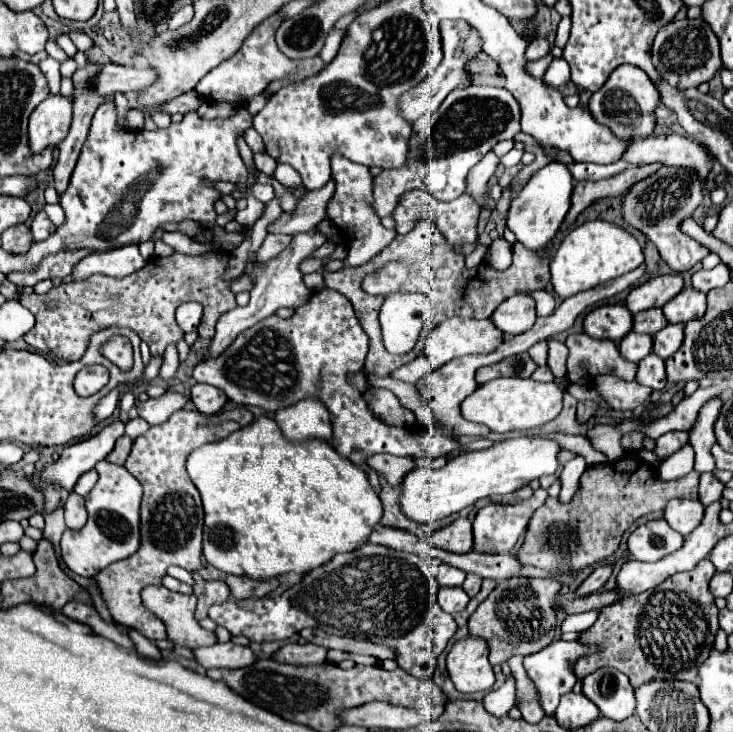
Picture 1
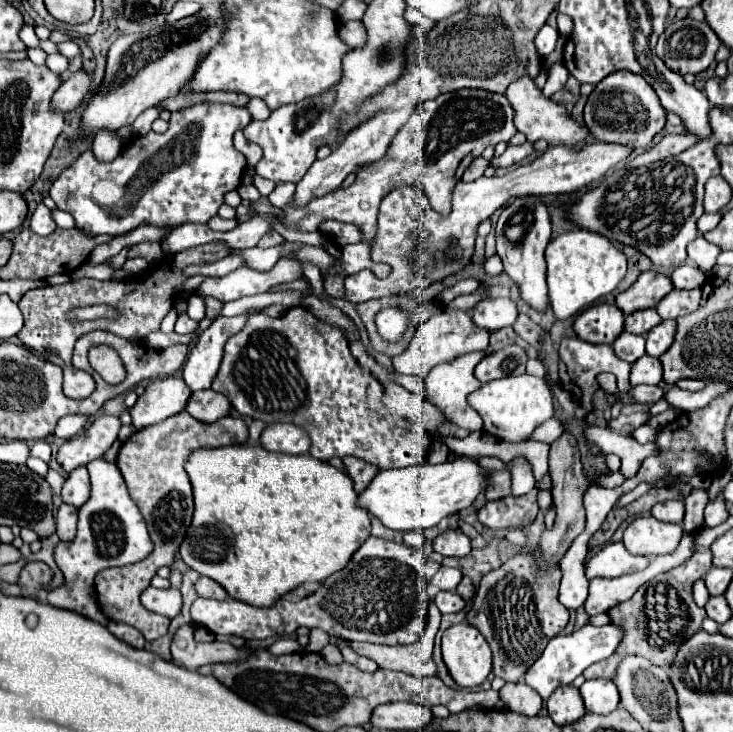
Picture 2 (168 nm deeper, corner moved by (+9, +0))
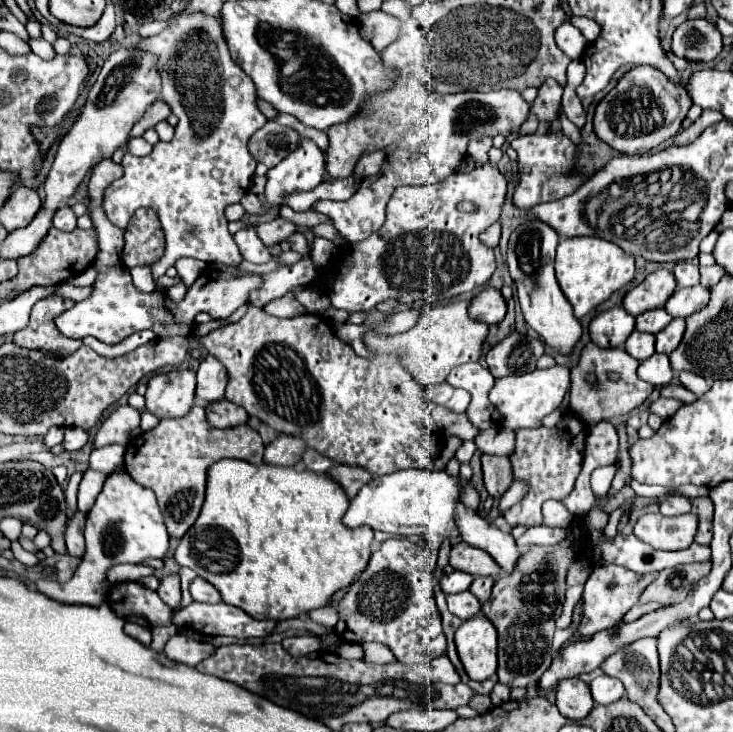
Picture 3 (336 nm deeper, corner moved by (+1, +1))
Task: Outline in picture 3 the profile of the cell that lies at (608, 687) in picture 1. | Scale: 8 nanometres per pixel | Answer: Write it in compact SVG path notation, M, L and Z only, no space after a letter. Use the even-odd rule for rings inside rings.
M601 675L591 681L591 693L593 693L595 703L609 705L613 701L619 701L625 695L625 689L619 679L613 679L609 675Z

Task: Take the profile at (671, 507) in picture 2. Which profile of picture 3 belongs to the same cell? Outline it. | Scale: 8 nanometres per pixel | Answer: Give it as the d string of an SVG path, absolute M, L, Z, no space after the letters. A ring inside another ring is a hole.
M665 495L659 499L659 511L667 517L673 517L673 515L683 515L683 513L689 513L691 511L691 501L683 495Z

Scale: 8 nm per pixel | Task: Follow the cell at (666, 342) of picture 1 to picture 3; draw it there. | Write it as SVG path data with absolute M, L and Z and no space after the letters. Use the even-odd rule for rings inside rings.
M673 319L661 333L655 335L657 353L667 353L669 355L673 349L677 349L683 333L685 333L685 319Z

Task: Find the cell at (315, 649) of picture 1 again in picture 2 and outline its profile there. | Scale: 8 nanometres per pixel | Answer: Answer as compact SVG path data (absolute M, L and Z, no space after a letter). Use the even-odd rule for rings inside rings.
M311 630L309 634L309 644L305 646L307 652L321 652L325 646L329 644L329 634L325 634L323 630Z

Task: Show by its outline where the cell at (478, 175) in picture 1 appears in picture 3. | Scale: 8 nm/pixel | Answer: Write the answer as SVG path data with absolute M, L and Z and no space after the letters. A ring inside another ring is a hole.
M493 223L489 225L489 229L485 229L481 233L481 243L489 245L491 249L495 249L499 245L499 239L501 239L501 225L499 223Z

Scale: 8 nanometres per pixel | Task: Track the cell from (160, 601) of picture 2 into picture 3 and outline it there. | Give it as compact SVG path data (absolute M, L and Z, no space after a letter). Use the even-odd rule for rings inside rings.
M165 575L161 581L159 581L159 589L157 589L157 595L161 597L163 603L167 603L171 609L177 609L179 607L179 601L181 601L181 587L179 587L179 575Z

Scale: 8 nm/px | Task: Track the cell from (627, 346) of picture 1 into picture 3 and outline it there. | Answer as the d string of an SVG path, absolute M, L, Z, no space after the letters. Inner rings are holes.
M631 333L631 337L625 343L625 349L631 357L635 357L637 361L645 361L649 355L655 353L655 335L649 333Z

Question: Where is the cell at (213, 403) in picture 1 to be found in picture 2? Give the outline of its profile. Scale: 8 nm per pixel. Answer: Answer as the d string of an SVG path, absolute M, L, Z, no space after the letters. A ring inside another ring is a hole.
M209 388L209 390L193 392L185 410L199 422L215 422L231 412L231 404L223 394Z

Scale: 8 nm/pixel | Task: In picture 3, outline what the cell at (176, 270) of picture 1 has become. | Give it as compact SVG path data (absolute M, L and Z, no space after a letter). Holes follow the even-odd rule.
M57 295L37 301L31 309L29 325L13 335L13 343L25 349L41 349L57 357L67 357L75 353L81 347L81 341L63 337L53 321L53 317L71 309L71 305L71 299L63 299Z

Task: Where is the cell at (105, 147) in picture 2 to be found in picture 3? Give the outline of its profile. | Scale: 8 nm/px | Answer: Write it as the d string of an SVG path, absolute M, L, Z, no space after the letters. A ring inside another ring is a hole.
M105 159L97 167L93 167L91 181L89 181L89 215L93 219L93 229L97 233L97 245L99 245L97 257L93 261L93 265L97 269L97 279L91 285L93 291L87 299L75 303L75 307L71 307L69 311L55 317L57 329L69 339L95 337L107 345L121 343L125 337L129 337L137 331L145 331L145 329L151 329L157 337L167 337L167 335L187 337L193 331L193 319L197 313L209 313L211 319L225 319L237 307L245 305L249 291L253 291L261 285L261 277L257 277L257 275L235 277L229 273L209 269L197 277L197 281L187 289L187 295L179 303L169 301L169 297L163 297L161 291L143 293L143 291L135 289L135 285L131 281L131 273L121 259L125 231L117 229L113 223L109 223L101 209L101 197L103 197L105 189L117 177L121 177L121 173L123 173L123 167L113 163L111 159Z

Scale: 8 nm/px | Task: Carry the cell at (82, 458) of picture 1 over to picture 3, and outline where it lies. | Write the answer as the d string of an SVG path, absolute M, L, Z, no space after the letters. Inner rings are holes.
M131 405L117 407L109 419L103 421L101 429L95 435L95 447L105 447L111 443L127 443L129 433L137 429L141 423L141 411Z

